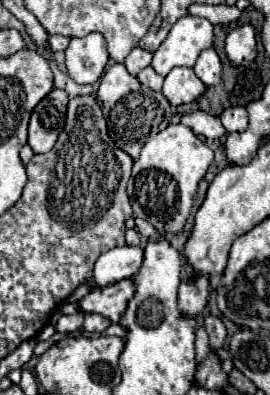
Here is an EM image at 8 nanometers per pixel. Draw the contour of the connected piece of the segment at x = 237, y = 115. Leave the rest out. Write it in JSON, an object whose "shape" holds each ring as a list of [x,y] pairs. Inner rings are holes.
{"shape":[[[242,106],[224,110],[220,120],[222,120],[222,126],[226,128],[226,132],[244,132],[248,128],[248,112]]]}

